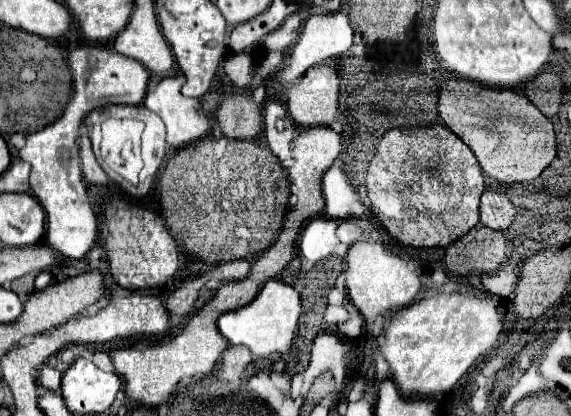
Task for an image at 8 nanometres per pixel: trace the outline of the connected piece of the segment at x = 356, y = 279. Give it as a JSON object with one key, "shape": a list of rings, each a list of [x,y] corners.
{"shape":[[[359,241],[347,253],[347,289],[353,305],[359,309],[367,325],[373,325],[375,317],[391,309],[401,309],[411,305],[421,289],[419,275],[397,255],[389,255],[381,243]]]}

